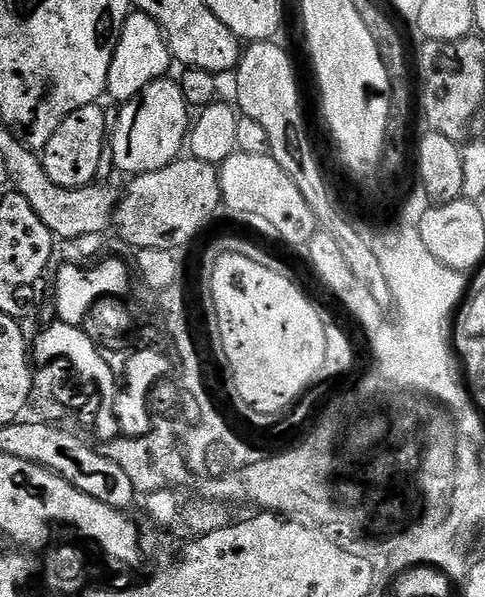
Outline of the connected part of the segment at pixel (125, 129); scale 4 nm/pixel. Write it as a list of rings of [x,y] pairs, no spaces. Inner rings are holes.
[[[169,77],[158,78],[148,84],[135,96],[132,101],[125,103],[117,111],[118,122],[112,129],[112,145],[114,147],[115,171],[123,170],[126,176],[137,176],[156,172],[164,168],[169,162],[175,161],[183,153],[188,142],[188,135],[192,125],[192,107],[186,102],[184,92],[177,81],[170,82]]]

